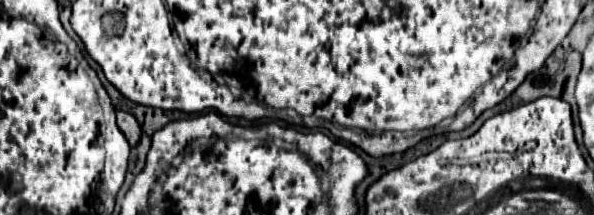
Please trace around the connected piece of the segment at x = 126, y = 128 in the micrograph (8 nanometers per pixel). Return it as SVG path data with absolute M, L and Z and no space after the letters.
M117 111L117 127L121 129L121 133L127 137L129 145L137 145L139 137L141 137L141 125L137 123L137 119L127 113L127 111Z

